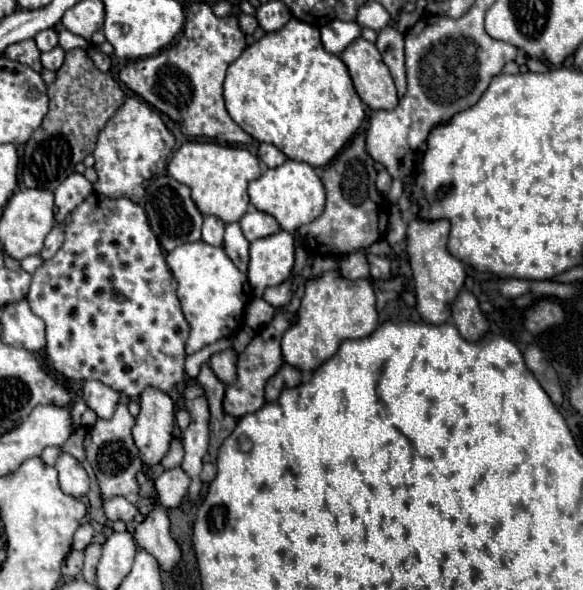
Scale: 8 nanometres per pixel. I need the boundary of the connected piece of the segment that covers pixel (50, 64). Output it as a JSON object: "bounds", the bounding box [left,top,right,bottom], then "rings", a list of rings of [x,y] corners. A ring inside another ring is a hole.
{"bounds":[41,46,65,72],"rings":[[[57,46],[57,48],[53,48],[53,50],[41,54],[41,62],[43,62],[43,66],[45,66],[47,70],[53,70],[53,72],[57,72],[57,68],[61,68],[63,58],[65,58],[65,52],[63,52],[61,46]]]}

